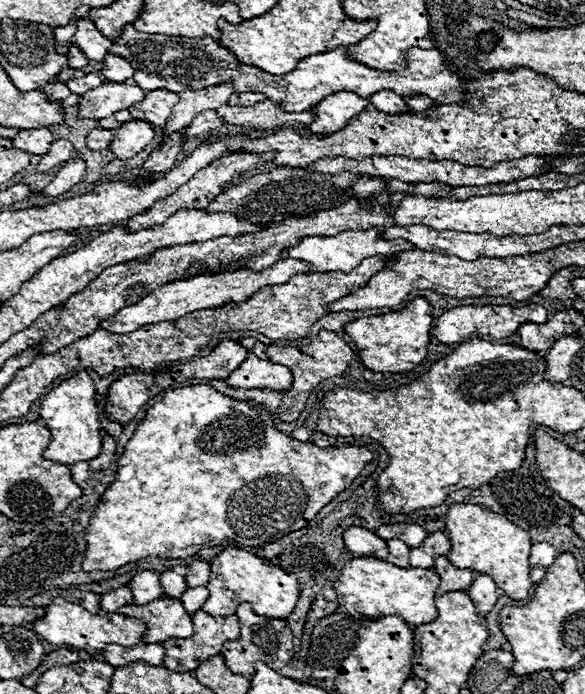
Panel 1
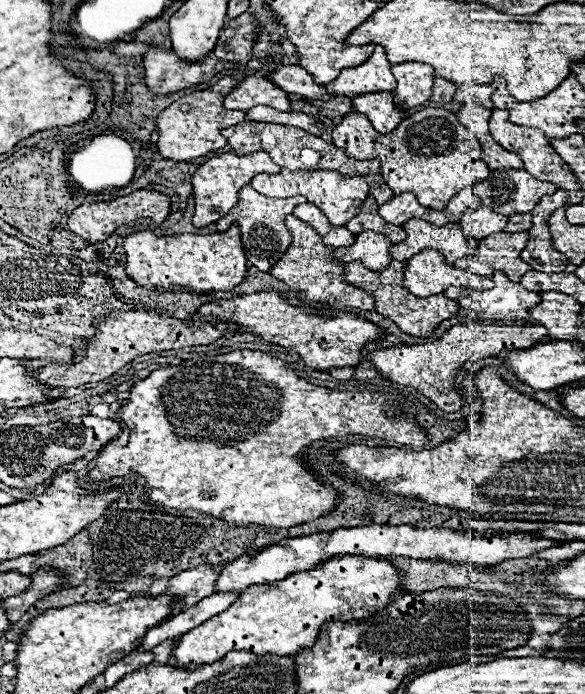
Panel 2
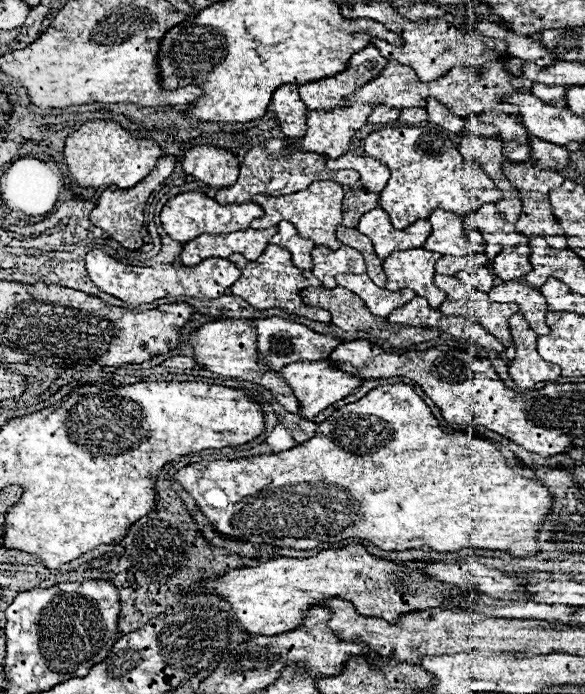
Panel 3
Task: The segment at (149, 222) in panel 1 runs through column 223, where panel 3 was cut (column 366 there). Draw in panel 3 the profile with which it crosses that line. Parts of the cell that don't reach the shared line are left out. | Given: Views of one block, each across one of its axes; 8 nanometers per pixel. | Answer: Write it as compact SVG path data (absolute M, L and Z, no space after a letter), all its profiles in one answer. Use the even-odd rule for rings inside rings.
M346 152L340 158L328 158L326 166L330 170L342 170L342 168L350 168L356 170L360 174L360 182L364 186L366 192L382 192L384 184L390 178L390 172L384 164L380 164L378 160L372 160L368 156L356 156L352 152Z

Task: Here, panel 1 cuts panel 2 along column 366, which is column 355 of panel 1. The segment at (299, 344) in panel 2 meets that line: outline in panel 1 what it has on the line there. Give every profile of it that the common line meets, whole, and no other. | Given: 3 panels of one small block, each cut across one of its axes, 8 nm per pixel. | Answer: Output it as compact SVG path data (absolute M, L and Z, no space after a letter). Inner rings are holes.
M426 298L406 302L404 308L380 316L364 316L344 326L346 334L358 346L362 364L372 372L408 372L414 370L428 354L430 330L432 330L432 306Z

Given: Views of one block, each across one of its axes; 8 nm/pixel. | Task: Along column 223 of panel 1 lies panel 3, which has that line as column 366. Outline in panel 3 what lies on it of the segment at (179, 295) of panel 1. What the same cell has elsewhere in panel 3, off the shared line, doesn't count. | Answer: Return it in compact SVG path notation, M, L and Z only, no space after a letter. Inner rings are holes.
M338 274L336 276L338 286L344 286L358 294L362 302L368 306L368 310L374 316L386 318L390 316L396 308L408 304L416 294L412 290L400 290L400 292L388 292L386 288L376 288L368 274Z

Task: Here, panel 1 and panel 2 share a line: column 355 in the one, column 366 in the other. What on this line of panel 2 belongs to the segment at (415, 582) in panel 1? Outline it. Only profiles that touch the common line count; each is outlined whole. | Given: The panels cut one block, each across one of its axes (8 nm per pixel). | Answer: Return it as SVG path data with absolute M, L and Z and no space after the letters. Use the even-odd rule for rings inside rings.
M332 556L314 570L302 570L286 580L254 584L234 604L182 634L172 650L172 666L198 668L224 658L232 650L246 650L258 656L294 656L314 644L324 622L348 622L376 614L398 596L398 572L388 560L376 556Z

